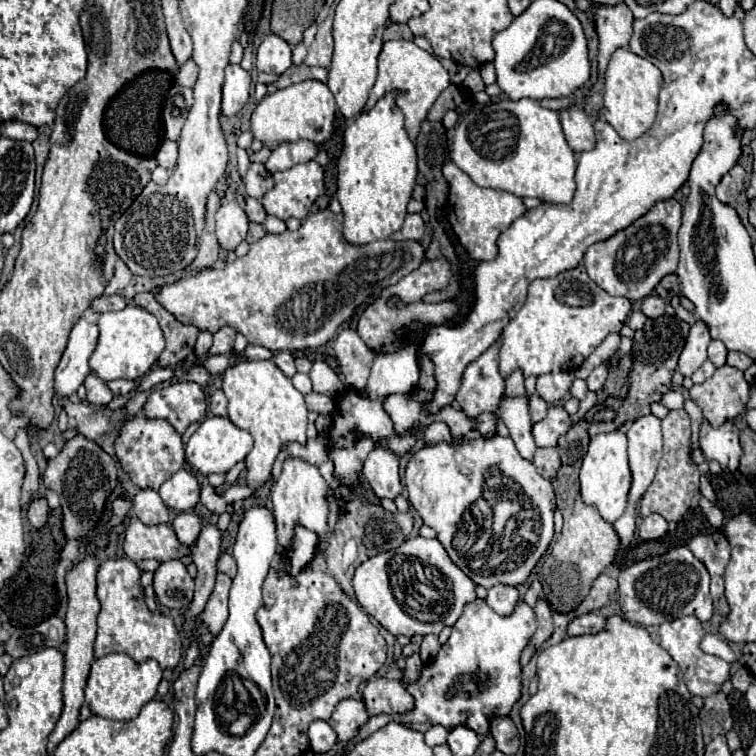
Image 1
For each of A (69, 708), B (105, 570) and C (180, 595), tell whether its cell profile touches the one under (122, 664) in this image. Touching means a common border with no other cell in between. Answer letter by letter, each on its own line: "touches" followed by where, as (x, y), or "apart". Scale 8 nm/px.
A: touches (86, 680)
B: touches (132, 658)
C: apart

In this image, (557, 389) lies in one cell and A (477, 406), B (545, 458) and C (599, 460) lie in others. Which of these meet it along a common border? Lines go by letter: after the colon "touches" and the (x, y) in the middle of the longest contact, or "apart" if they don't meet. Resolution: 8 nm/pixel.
A: apart
B: apart
C: apart

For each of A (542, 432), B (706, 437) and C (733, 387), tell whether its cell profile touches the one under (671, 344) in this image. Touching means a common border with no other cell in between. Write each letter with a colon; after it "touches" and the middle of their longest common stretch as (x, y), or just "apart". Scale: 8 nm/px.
A: apart
B: apart
C: apart

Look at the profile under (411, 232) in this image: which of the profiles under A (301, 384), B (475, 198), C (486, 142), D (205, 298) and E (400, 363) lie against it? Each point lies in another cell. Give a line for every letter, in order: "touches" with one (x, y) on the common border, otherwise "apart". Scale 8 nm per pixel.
A: apart
B: apart
C: apart
D: touches (405, 240)
E: apart

